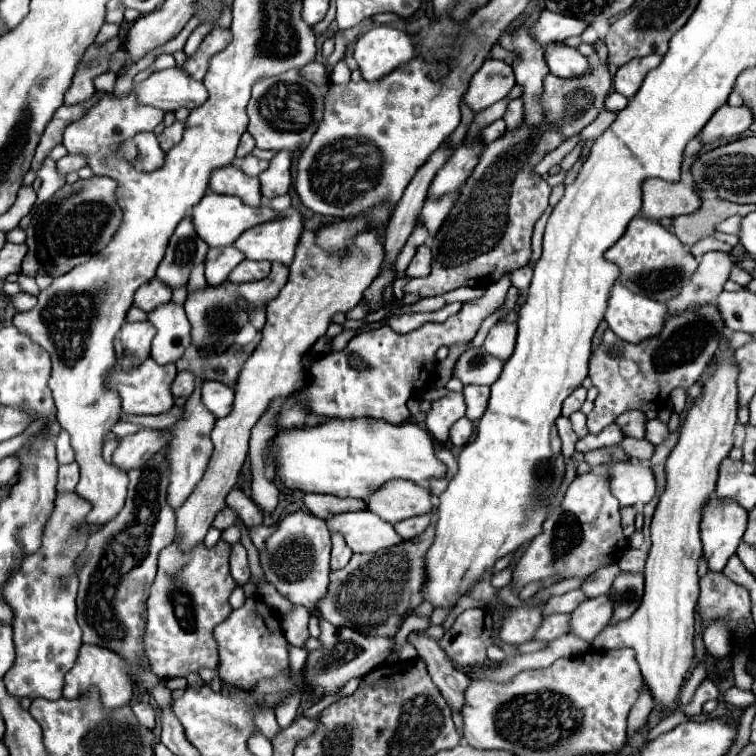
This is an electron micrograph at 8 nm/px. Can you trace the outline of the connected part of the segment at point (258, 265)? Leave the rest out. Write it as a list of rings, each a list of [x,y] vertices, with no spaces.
[[[241,261],[231,273],[229,281],[231,283],[249,283],[249,281],[261,281],[265,275],[269,275],[271,263],[267,261]]]

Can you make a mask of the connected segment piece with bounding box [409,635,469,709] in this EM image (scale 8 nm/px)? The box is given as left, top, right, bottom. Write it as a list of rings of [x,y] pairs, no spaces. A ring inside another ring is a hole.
[[[409,635],[409,643],[417,649],[419,657],[425,659],[427,671],[429,671],[433,683],[439,687],[445,701],[453,709],[461,709],[465,703],[465,699],[463,699],[465,687],[469,685],[467,675],[463,671],[457,671],[457,667],[453,667],[453,663],[449,663],[449,659],[445,659],[445,653],[437,645],[437,641],[433,641],[431,637]]]

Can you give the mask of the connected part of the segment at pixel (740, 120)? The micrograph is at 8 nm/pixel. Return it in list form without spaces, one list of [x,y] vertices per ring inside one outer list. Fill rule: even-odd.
[[[723,105],[713,113],[713,117],[701,129],[699,141],[703,145],[709,145],[717,139],[731,139],[731,137],[747,131],[751,123],[753,123],[753,117],[751,117],[749,109],[745,109],[743,105],[739,105],[739,107]]]

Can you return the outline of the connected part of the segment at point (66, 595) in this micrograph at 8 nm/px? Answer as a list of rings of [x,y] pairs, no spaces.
[[[75,491],[57,493],[53,511],[43,527],[41,547],[21,559],[17,571],[11,573],[3,585],[3,601],[13,609],[13,643],[17,659],[5,673],[3,681],[11,695],[59,699],[63,677],[73,667],[77,651],[83,645],[81,627],[77,625],[75,599],[77,599],[77,559],[87,547],[91,525],[85,521],[91,505]]]

